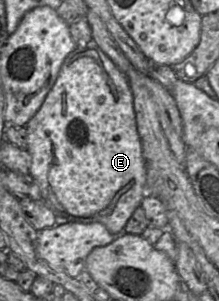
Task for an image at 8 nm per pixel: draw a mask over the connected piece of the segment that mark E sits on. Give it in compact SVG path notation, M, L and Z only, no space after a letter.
M94 43L85 47L76 47L63 62L58 77L47 94L44 102L35 115L26 124L27 129L27 150L32 158L30 174L37 181L43 200L50 208L70 222L102 223L110 233L117 236L124 232L126 223L137 207L141 205L146 196L146 161L142 152L141 140L137 131L133 94L127 78L117 68L113 61Z

